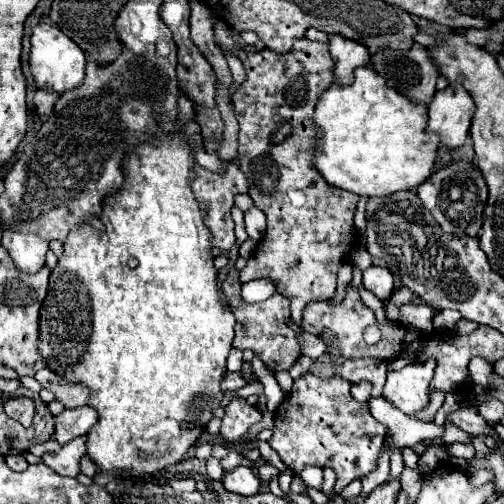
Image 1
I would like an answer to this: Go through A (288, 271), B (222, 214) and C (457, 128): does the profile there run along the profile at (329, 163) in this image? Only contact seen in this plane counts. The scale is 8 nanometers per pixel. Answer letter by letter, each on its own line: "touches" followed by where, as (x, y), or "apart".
A: touches (313, 144)
B: apart
C: touches (428, 132)

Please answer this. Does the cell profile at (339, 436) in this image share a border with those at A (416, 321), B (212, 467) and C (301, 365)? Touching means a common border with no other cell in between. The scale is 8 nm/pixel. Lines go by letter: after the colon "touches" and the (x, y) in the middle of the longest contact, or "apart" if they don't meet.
A: apart
B: apart
C: touches (301, 376)

